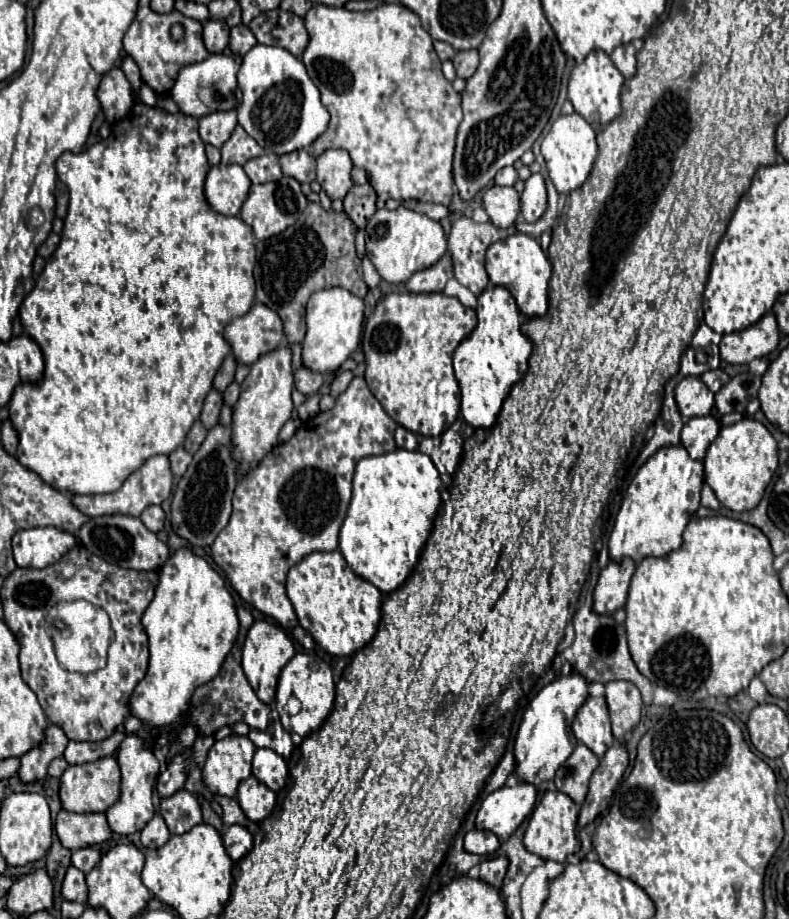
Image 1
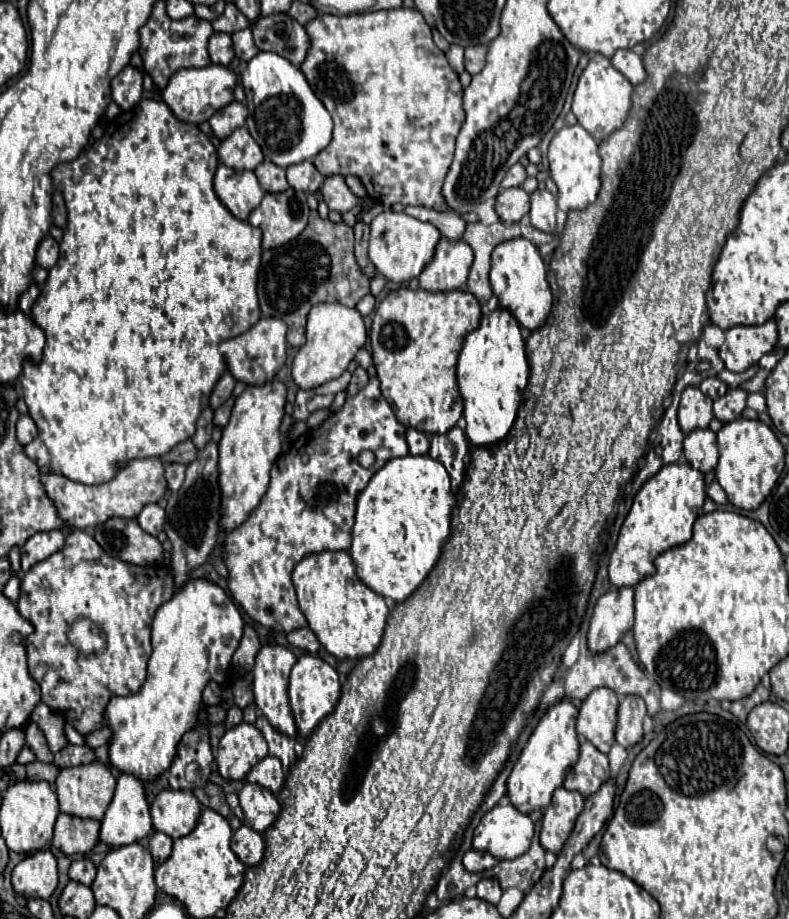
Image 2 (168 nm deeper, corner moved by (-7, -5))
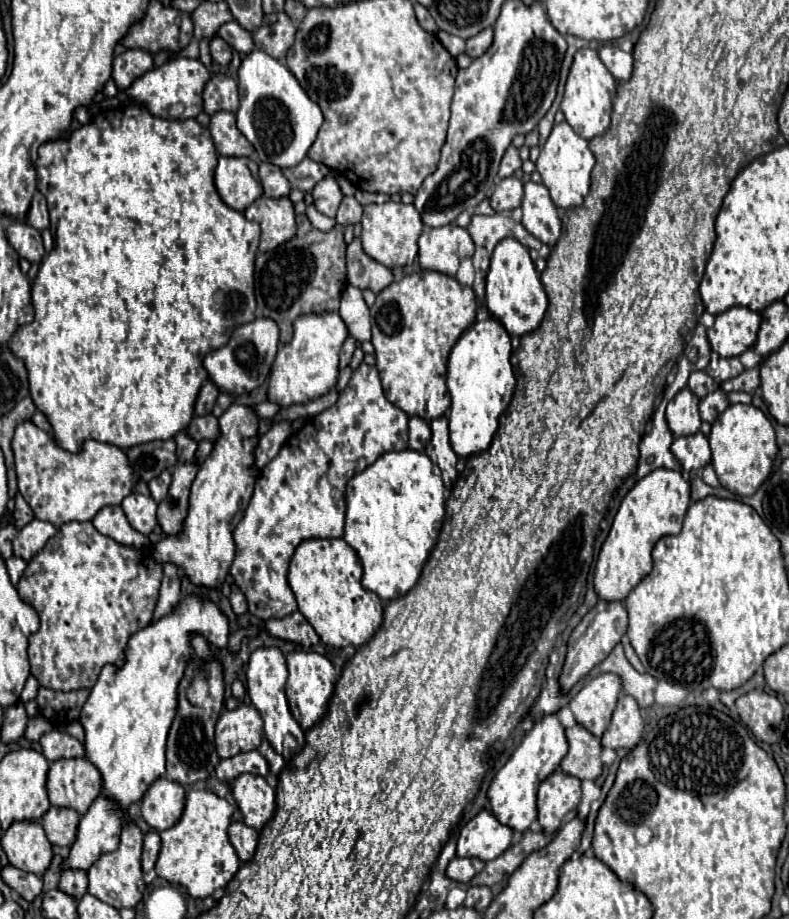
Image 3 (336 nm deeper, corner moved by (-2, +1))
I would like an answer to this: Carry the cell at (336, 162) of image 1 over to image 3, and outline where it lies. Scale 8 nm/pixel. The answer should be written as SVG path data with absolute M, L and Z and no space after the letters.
M325 177L323 181L319 181L315 185L315 189L311 193L313 193L313 199L315 199L317 211L321 211L327 217L335 217L337 207L339 207L339 203L343 199L339 183L335 179L331 179L331 177Z

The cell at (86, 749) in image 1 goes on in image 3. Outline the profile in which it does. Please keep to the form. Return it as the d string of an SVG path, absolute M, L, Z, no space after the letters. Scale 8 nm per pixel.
M51 729L41 735L41 751L47 761L57 761L63 757L85 757L85 747L75 737Z

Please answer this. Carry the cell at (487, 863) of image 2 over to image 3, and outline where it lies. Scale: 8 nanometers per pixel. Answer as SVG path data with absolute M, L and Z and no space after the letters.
M455 857L447 867L447 877L461 883L469 883L483 869L483 865L485 863L477 857Z

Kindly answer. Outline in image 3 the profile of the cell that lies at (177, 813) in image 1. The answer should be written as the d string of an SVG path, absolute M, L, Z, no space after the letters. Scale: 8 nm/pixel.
M157 779L143 797L141 813L143 819L155 829L165 831L173 827L185 809L185 789L169 779Z

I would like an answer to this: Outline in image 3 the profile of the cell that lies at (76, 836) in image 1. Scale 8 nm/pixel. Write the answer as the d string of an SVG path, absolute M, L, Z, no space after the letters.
M51 807L43 819L41 825L45 829L47 839L53 845L73 845L77 839L77 827L79 827L81 815L75 813L73 809L61 809L61 807Z

